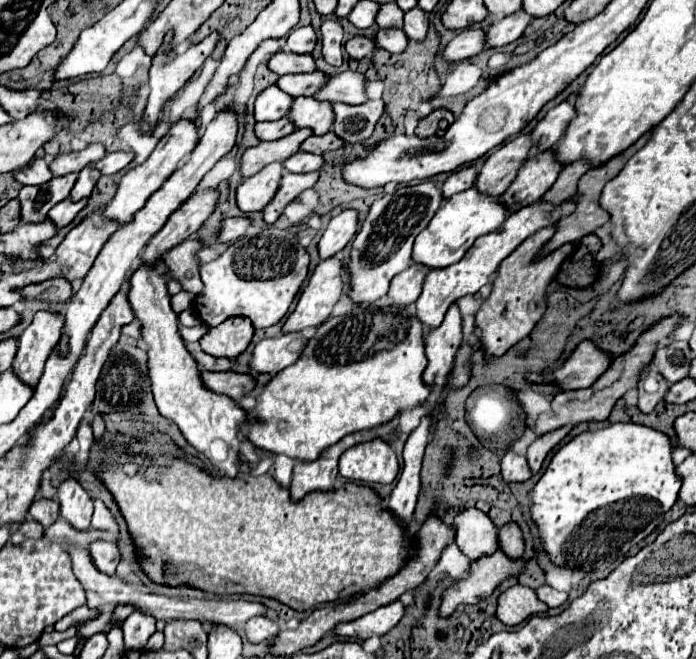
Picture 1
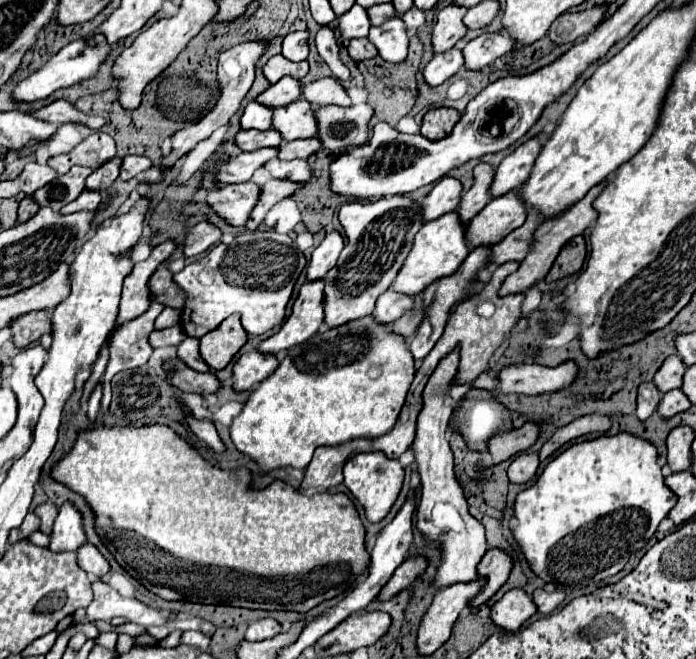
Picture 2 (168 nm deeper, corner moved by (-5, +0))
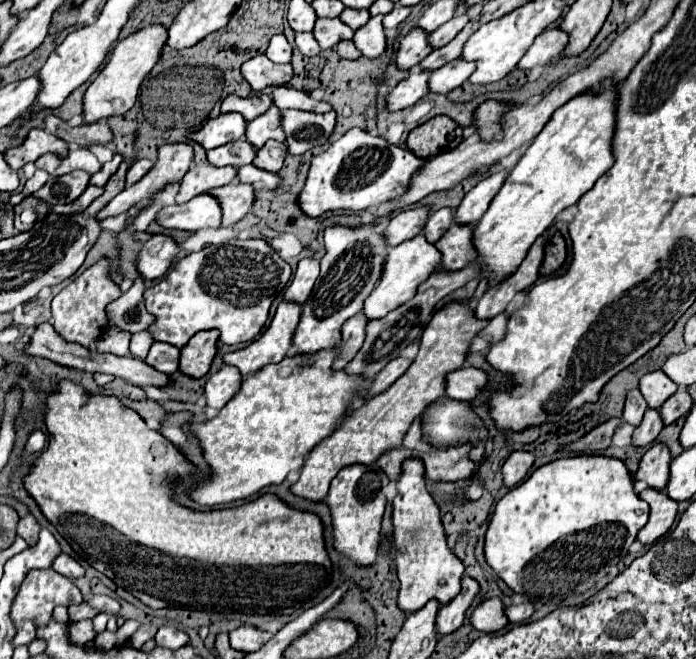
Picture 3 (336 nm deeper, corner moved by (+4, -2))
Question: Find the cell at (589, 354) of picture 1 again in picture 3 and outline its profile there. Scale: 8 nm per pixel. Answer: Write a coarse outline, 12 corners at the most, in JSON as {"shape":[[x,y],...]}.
{"shape":[[461,368],[447,376],[447,394],[473,400],[487,388],[481,368]]}

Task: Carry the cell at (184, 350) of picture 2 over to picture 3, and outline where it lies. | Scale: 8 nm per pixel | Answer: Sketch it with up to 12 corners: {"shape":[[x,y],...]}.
{"shape":[[155,342],[145,358],[155,370],[179,372],[181,350]]}

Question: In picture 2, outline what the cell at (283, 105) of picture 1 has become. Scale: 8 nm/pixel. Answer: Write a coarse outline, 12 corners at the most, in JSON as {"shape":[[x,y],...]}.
{"shape":[[248,104],[240,118],[240,128],[270,128],[272,110]]}

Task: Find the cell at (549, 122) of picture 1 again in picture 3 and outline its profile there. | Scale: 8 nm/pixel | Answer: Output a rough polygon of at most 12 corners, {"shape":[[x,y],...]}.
{"shape":[[509,170],[487,176],[455,210],[457,224],[477,224]]}

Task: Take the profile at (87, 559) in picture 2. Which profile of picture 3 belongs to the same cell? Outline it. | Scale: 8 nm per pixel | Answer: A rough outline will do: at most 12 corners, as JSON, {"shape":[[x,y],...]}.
{"shape":[[67,554],[53,562],[59,574],[67,578],[85,576],[83,566]]}

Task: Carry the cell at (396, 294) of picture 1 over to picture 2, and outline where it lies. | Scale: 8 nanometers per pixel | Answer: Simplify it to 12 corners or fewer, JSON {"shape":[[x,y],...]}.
{"shape":[[386,290],[376,302],[372,318],[390,324],[414,298]]}

